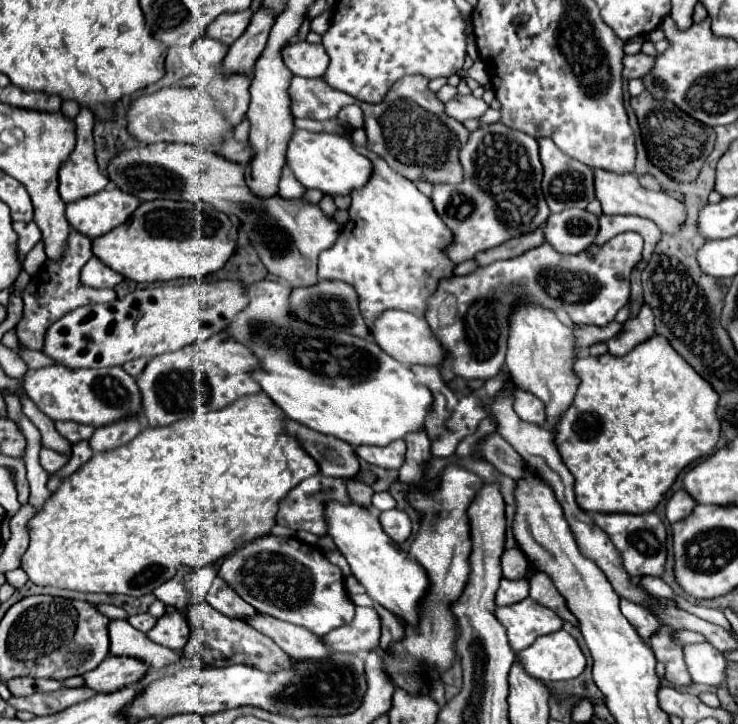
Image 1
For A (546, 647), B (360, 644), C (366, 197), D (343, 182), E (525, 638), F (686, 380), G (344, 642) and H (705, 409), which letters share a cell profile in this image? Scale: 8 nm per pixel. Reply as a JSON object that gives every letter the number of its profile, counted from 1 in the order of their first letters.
{"A":1,"B":2,"C":3,"D":4,"E":5,"F":6,"G":2,"H":6}

